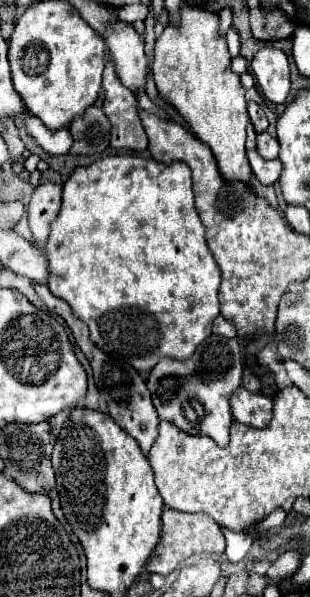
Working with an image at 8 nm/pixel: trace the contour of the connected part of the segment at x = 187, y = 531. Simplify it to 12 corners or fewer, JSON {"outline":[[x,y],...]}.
{"outline":[[164,510],[148,570],[170,574],[182,560],[222,556],[220,526],[206,514]]}

